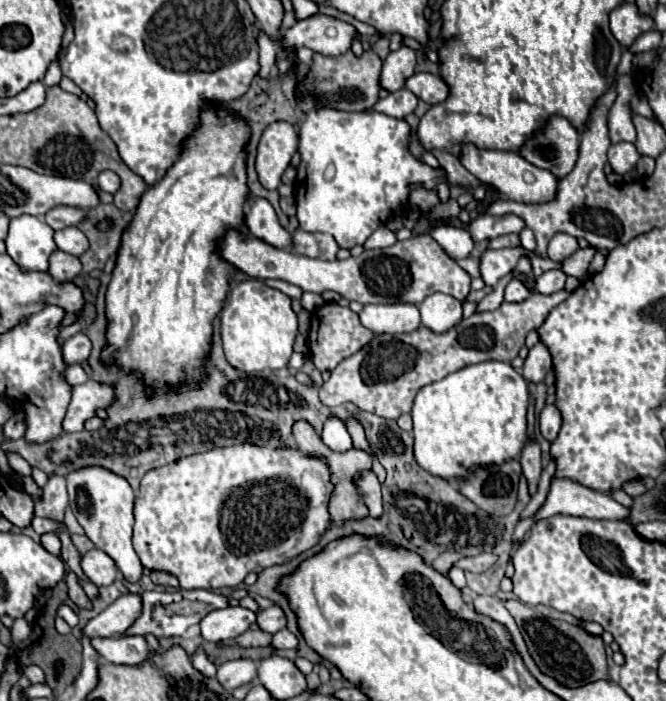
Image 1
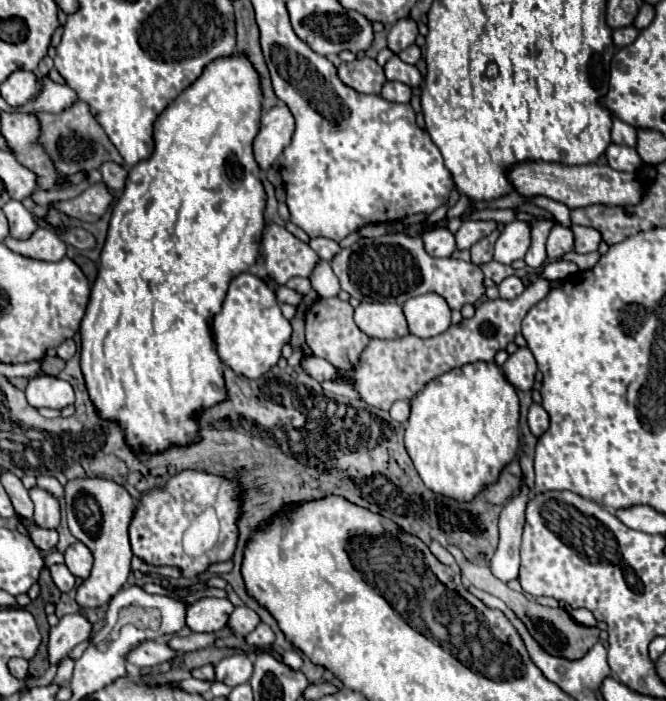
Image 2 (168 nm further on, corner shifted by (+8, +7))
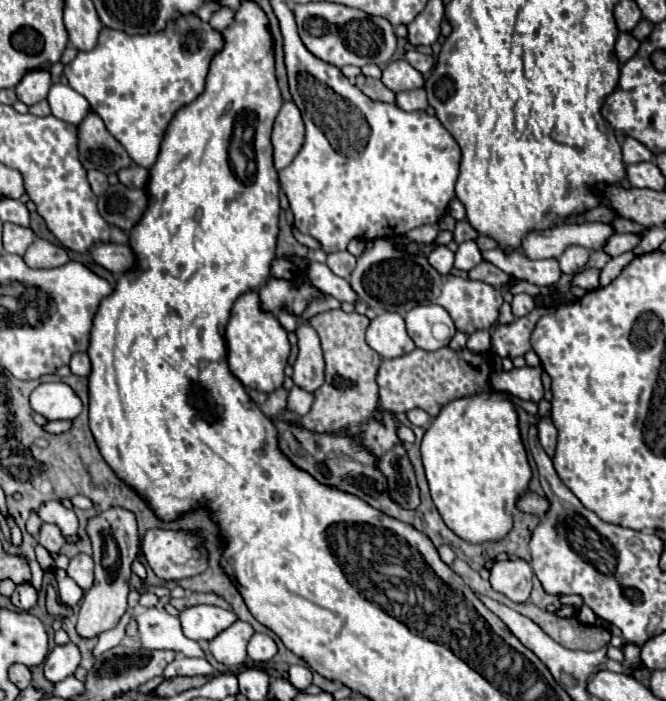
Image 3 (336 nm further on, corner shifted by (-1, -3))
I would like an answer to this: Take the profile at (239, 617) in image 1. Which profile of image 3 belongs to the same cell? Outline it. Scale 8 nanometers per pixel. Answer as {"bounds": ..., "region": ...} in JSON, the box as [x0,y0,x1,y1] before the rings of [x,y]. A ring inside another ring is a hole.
{"bounds":[179,605,237,641],"region":[[[193,605],[179,613],[179,621],[183,633],[189,639],[211,641],[217,633],[233,625],[237,621],[237,615],[229,609],[221,609],[213,605]]]}

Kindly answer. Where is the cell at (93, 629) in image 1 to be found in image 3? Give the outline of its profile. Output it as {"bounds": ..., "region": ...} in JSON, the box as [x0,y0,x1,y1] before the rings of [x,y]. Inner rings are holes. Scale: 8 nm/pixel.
{"bounds":[43,643,81,683],"region":[[[67,643],[63,647],[57,645],[47,655],[47,659],[45,659],[45,665],[43,665],[45,679],[51,681],[51,683],[63,681],[65,677],[69,677],[69,675],[75,673],[79,661],[81,661],[81,653],[79,653],[79,649],[73,643]]]}

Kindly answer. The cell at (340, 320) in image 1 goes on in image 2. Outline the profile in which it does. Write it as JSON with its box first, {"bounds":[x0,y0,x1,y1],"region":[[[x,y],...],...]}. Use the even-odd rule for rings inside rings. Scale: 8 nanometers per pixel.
{"bounds":[306,297,370,369],"region":[[[338,297],[318,299],[306,313],[306,343],[316,357],[330,361],[338,369],[348,369],[352,363],[356,363],[358,355],[370,341],[370,337],[354,323],[352,313],[352,305],[348,301],[340,301]]]}

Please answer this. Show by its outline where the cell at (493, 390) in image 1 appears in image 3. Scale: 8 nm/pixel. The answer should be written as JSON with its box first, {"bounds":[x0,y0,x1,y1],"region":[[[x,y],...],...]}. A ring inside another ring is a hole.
{"bounds":[421,393,531,545],"region":[[[477,393],[461,397],[445,405],[433,419],[421,441],[421,457],[431,487],[431,497],[445,521],[445,525],[463,541],[479,545],[503,539],[513,529],[513,511],[519,495],[523,495],[531,481],[531,467],[517,427],[517,413],[513,403],[503,393]]]}

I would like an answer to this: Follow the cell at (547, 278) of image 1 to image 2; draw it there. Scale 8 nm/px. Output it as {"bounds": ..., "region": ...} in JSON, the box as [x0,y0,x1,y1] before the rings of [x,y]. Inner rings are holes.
{"bounds":[540,261,578,281],"region":[[[552,261],[542,267],[540,277],[544,277],[546,281],[562,281],[562,279],[574,275],[576,271],[578,271],[578,267],[570,261]]]}

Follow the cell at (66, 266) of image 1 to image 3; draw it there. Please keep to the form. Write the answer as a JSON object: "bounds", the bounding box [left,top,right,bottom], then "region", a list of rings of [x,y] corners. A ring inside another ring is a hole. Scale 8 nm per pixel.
{"bounds":[23,239,69,269],"region":[[[35,239],[29,245],[29,249],[25,251],[23,261],[29,267],[37,267],[37,269],[45,267],[45,269],[49,269],[49,267],[65,265],[69,261],[69,257],[67,257],[67,251],[63,247],[57,247],[57,245],[49,243],[49,241],[45,241],[45,239]]]}

